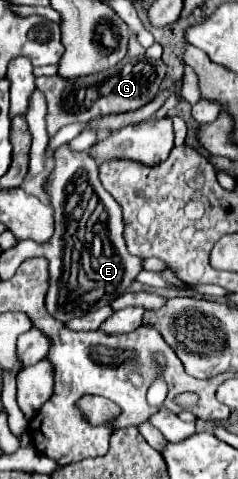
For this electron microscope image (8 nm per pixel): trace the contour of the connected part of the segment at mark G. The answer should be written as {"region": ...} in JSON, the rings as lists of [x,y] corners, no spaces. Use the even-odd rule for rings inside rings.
{"region":[[[142,55],[142,57],[124,57],[114,69],[82,77],[80,81],[66,81],[58,75],[38,77],[36,87],[44,93],[48,103],[48,115],[46,115],[48,137],[54,137],[56,131],[68,123],[78,123],[78,121],[92,123],[110,113],[126,113],[144,107],[160,93],[160,83],[164,79],[164,73],[166,65],[162,59],[156,61]]]}

